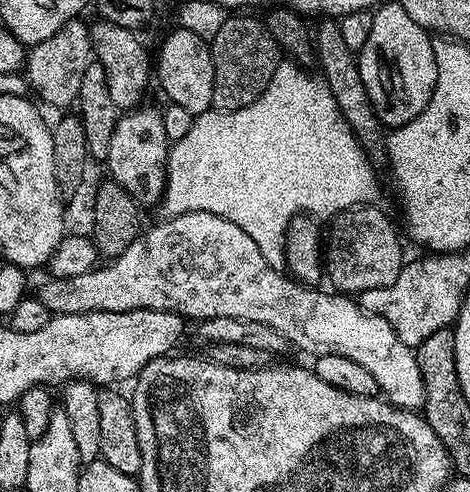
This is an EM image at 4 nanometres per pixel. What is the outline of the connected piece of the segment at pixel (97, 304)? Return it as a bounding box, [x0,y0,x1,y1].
[38,211,427,410]

